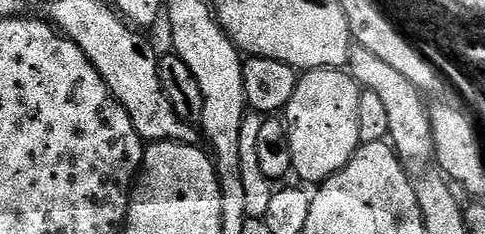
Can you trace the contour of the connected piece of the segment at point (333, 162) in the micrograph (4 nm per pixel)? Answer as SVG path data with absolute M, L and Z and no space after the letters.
M311 68L298 77L296 94L284 110L292 142L293 175L307 185L335 176L352 159L360 145L360 98L363 89L342 68Z

